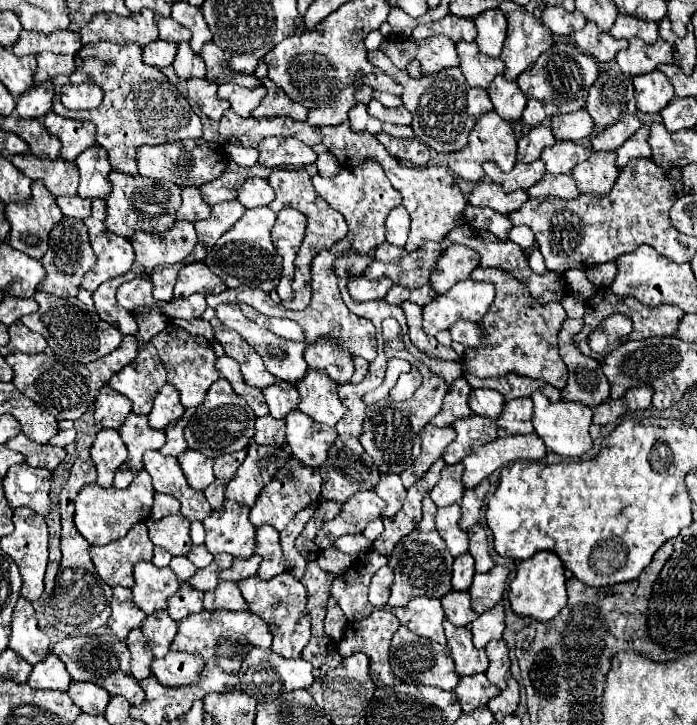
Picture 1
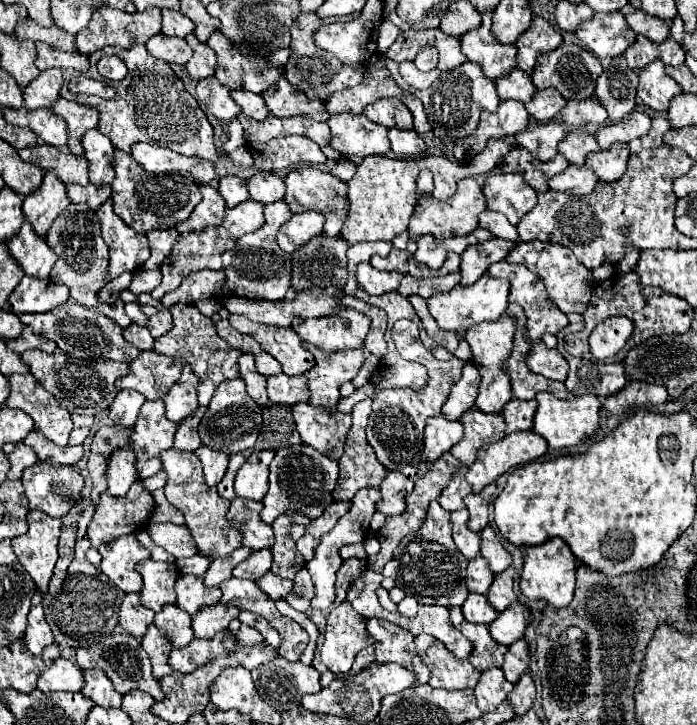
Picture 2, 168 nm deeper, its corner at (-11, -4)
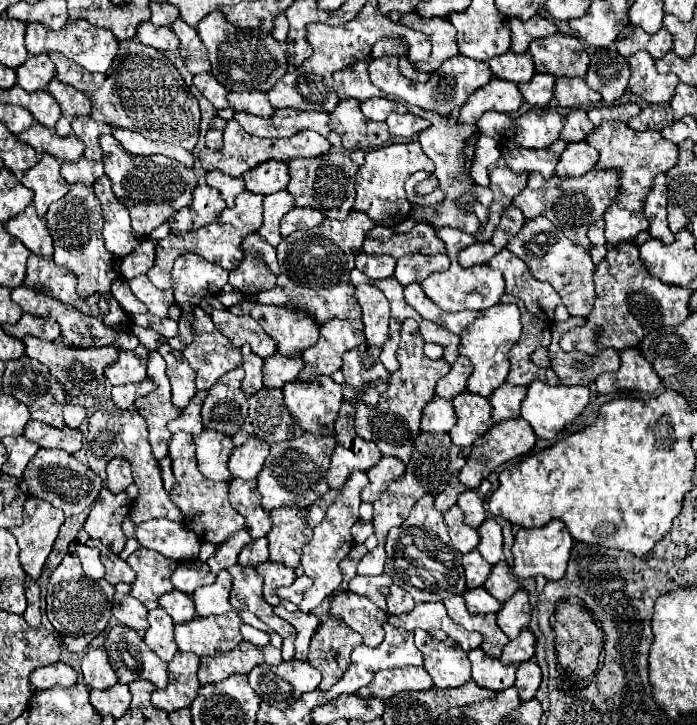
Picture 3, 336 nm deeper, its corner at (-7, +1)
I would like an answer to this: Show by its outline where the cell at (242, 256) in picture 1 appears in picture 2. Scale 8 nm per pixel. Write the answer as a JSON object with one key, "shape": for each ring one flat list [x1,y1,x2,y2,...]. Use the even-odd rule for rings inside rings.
{"shape":[[285,201,269,203,265,207,265,223,253,233,243,235,233,249,223,253,223,273,227,277,227,287,243,299,255,297,269,297,269,299,283,299,287,289,291,287,291,255,283,253,277,245,277,231,279,227,291,219,291,211,287,209]]}

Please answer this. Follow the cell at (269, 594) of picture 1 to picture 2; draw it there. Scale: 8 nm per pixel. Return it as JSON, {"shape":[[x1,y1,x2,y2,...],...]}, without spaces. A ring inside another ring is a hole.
{"shape":[[265,573,265,575,259,577,255,583,257,583,257,587,259,587,269,599,273,599,273,601,285,599,285,597,291,593,291,589,293,589,293,581,291,581,291,579,281,579,281,577,275,577,275,575,271,575,271,573]]}

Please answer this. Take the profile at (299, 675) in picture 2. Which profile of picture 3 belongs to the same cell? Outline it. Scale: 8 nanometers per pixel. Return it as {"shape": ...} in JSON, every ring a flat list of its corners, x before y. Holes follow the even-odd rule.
{"shape":[[289,660,279,666,255,666,249,672,249,684,255,688,259,698,275,708,287,708,301,694,317,690,321,682,321,672,309,662]]}

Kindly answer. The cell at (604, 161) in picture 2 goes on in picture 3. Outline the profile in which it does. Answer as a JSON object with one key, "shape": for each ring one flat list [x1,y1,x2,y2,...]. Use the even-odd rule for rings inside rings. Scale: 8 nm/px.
{"shape":[[609,120,587,134,587,142,597,148,599,162,597,170,617,170,619,172,619,196,603,214,605,220,605,240,615,246,621,242,633,242,637,234,649,228,643,213,643,201,651,192,657,174,673,168,677,164,677,146,661,136,661,132,635,132,619,120]]}

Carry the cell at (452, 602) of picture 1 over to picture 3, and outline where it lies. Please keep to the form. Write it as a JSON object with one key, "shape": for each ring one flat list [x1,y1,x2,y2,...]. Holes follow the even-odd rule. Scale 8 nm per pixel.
{"shape":[[473,588,463,594,467,602,467,610,473,614,485,614,485,612,499,612,503,606,497,598,493,598,485,588]]}

